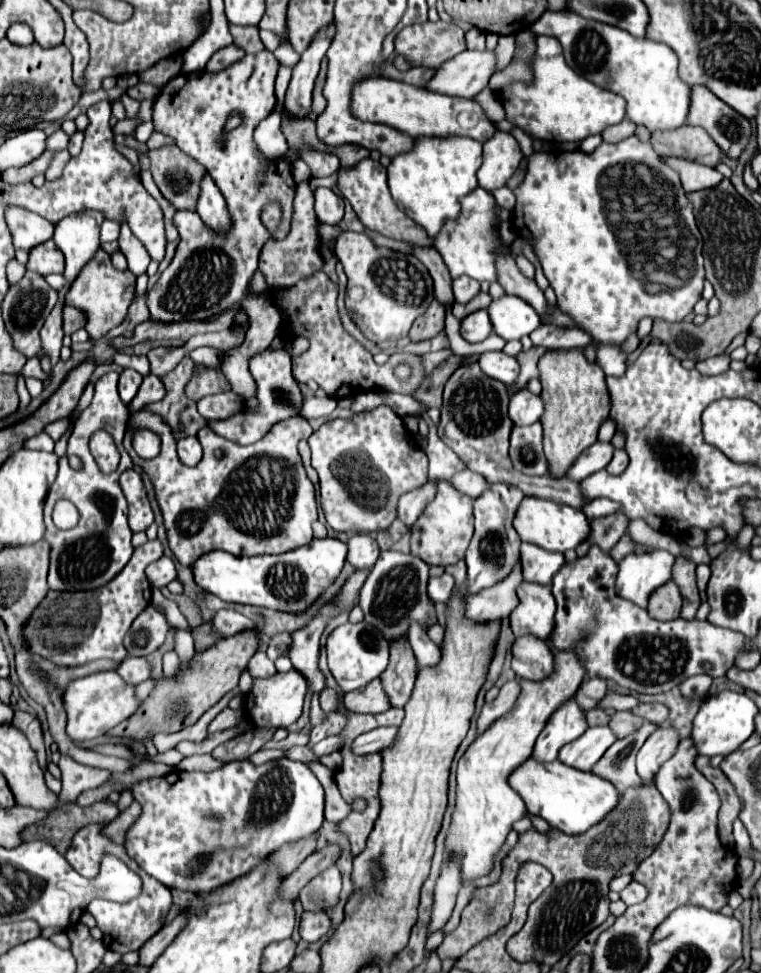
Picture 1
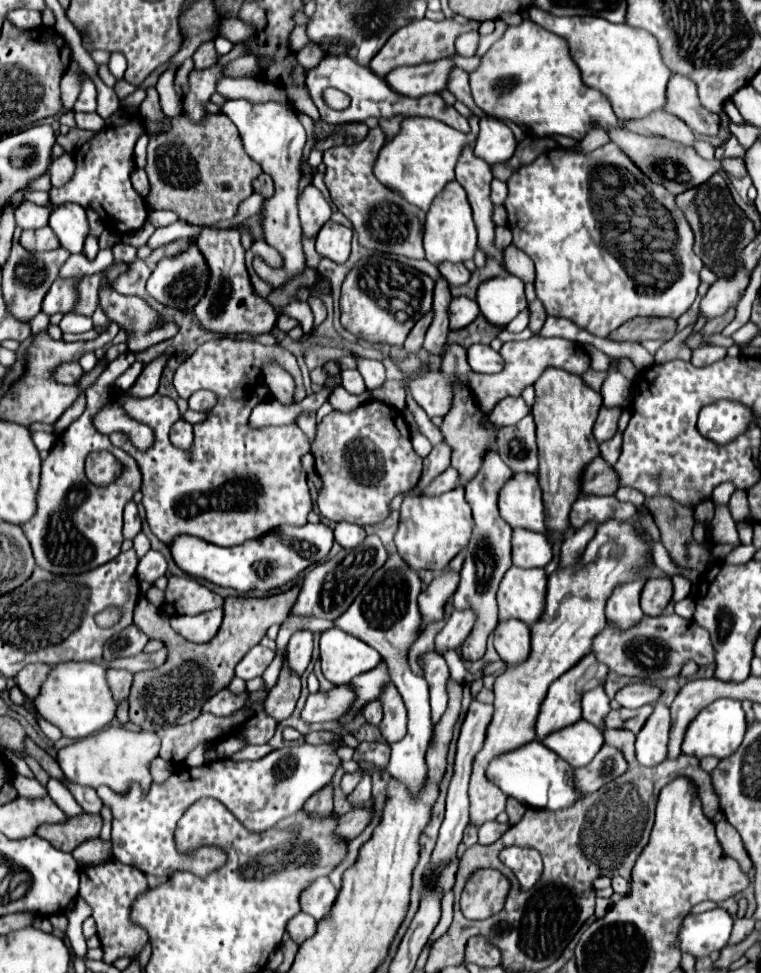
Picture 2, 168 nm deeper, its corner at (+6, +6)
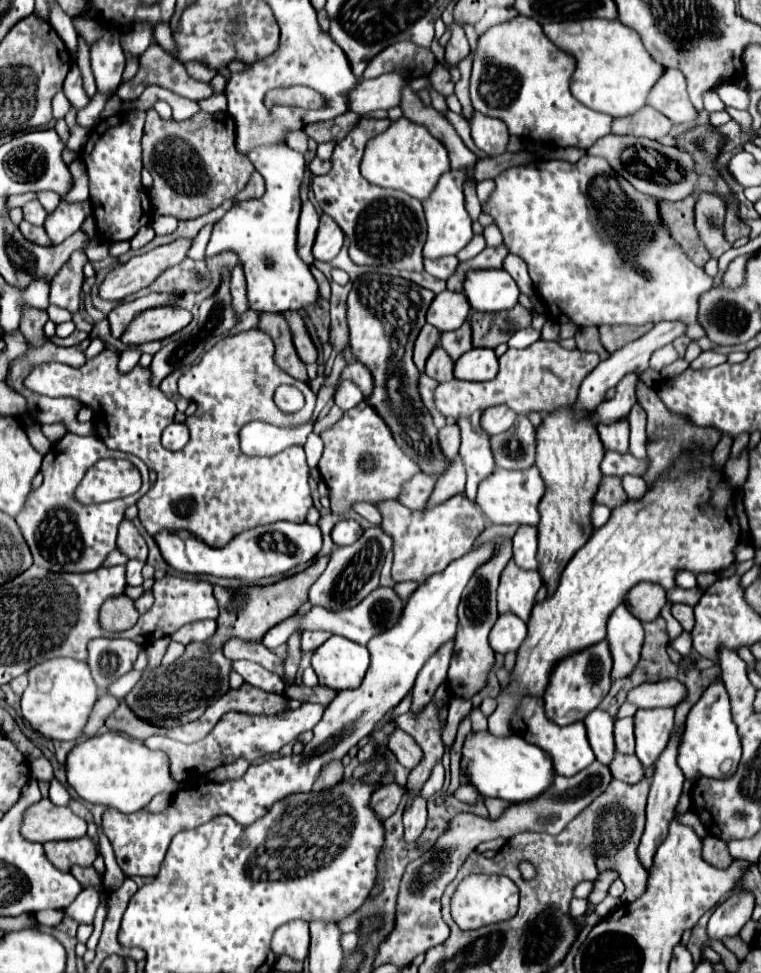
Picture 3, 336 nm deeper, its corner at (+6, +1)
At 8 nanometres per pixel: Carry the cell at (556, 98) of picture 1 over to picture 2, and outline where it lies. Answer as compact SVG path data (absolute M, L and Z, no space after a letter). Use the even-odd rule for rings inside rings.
M528 10L522 12L522 24L508 26L504 36L492 44L492 48L482 56L480 66L470 74L470 88L472 98L480 110L488 116L512 120L518 124L526 134L534 136L548 136L548 134L562 134L574 140L582 140L588 130L602 128L612 130L618 126L618 118L612 112L610 102L598 92L588 88L580 80L580 70L568 52L568 42L538 24L534 24L528 16Z

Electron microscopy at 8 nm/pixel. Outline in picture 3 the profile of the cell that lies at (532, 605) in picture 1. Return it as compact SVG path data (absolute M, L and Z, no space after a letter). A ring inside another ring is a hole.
M510 561L508 569L504 569L504 577L500 577L498 613L514 613L522 621L528 621L540 587L542 577L538 571L524 571Z

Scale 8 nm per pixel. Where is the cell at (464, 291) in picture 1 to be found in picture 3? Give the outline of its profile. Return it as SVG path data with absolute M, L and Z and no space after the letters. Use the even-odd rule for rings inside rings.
M444 257L444 259L440 259L440 261L428 261L428 259L424 259L424 269L426 269L430 275L446 281L446 279L450 279L450 277L456 273L458 263L460 263L458 257Z

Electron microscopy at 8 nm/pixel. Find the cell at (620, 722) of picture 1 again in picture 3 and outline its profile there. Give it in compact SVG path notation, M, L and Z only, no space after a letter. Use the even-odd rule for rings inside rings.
M618 751L610 763L610 771L614 779L628 781L628 783L636 783L640 781L640 777L644 777L644 767L640 765L636 755L622 755Z

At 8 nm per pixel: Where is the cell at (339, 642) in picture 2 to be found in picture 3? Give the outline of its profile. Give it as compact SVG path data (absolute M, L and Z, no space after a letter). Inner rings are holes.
M332 635L312 655L312 667L322 685L336 691L356 689L370 665L366 647L352 643L340 635Z

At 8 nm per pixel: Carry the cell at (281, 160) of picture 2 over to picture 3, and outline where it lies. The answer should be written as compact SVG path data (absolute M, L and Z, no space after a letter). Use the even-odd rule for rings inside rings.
M274 143L274 145L258 145L252 151L248 151L248 159L256 167L256 171L266 181L266 193L260 199L240 201L234 205L216 225L210 237L210 243L206 247L206 255L216 255L222 251L236 251L246 273L248 283L248 301L250 307L260 313L284 313L286 309L304 309L304 305L314 303L318 297L318 285L310 273L310 267L300 259L296 251L296 239L298 239L298 215L300 215L300 185L306 171L306 159L304 153L288 147L286 143ZM264 259L272 259L272 267L264 265Z

